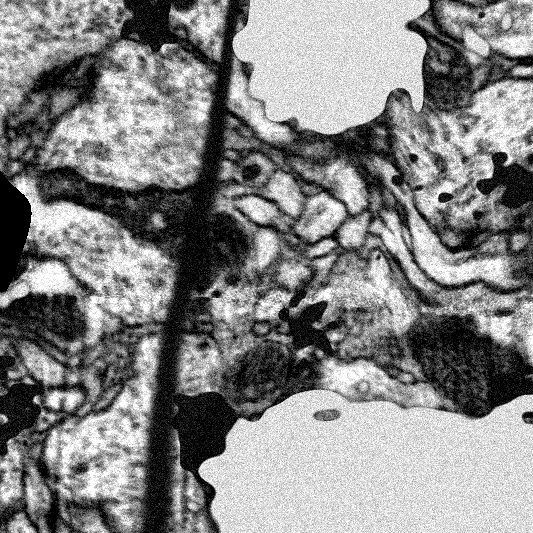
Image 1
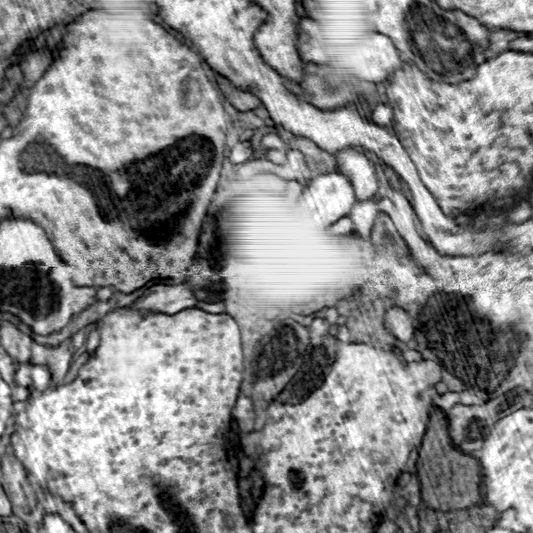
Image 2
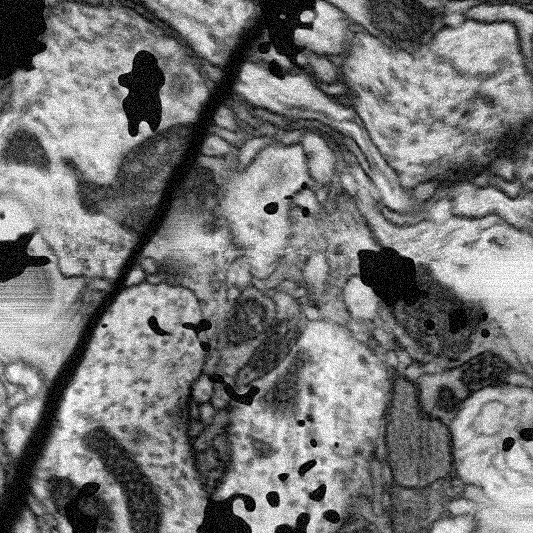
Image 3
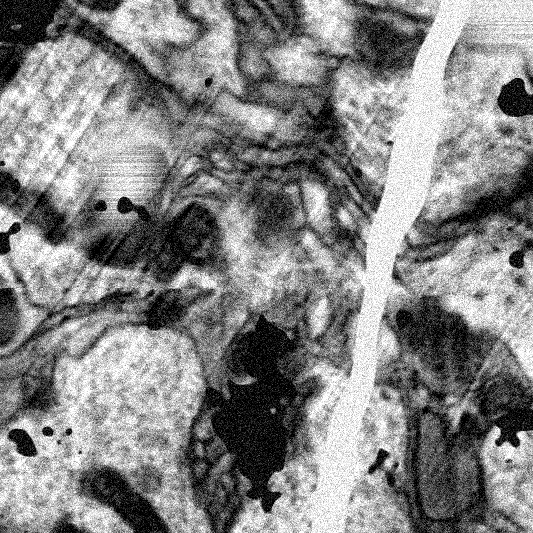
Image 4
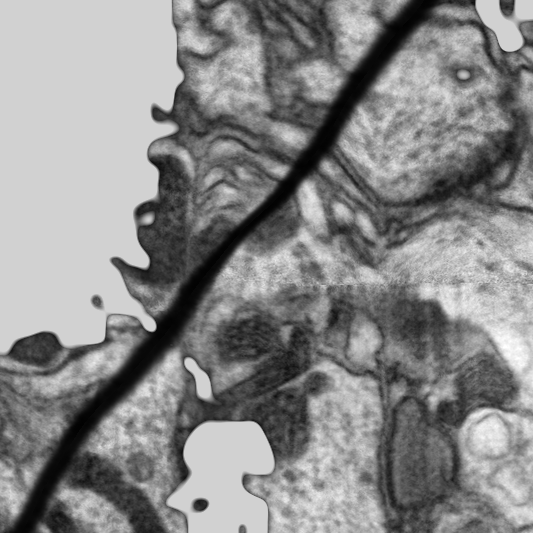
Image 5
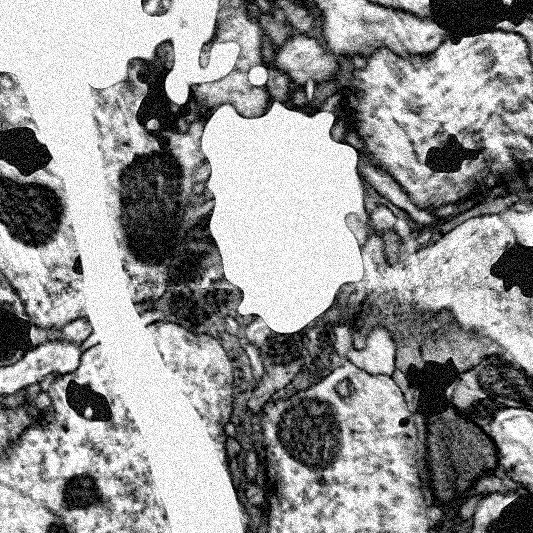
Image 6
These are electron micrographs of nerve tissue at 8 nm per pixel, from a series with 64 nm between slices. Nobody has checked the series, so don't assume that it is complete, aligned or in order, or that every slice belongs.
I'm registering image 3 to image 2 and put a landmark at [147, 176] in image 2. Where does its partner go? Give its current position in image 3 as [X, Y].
[136, 166]

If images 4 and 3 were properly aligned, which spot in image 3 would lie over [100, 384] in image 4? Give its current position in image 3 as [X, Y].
[101, 341]

